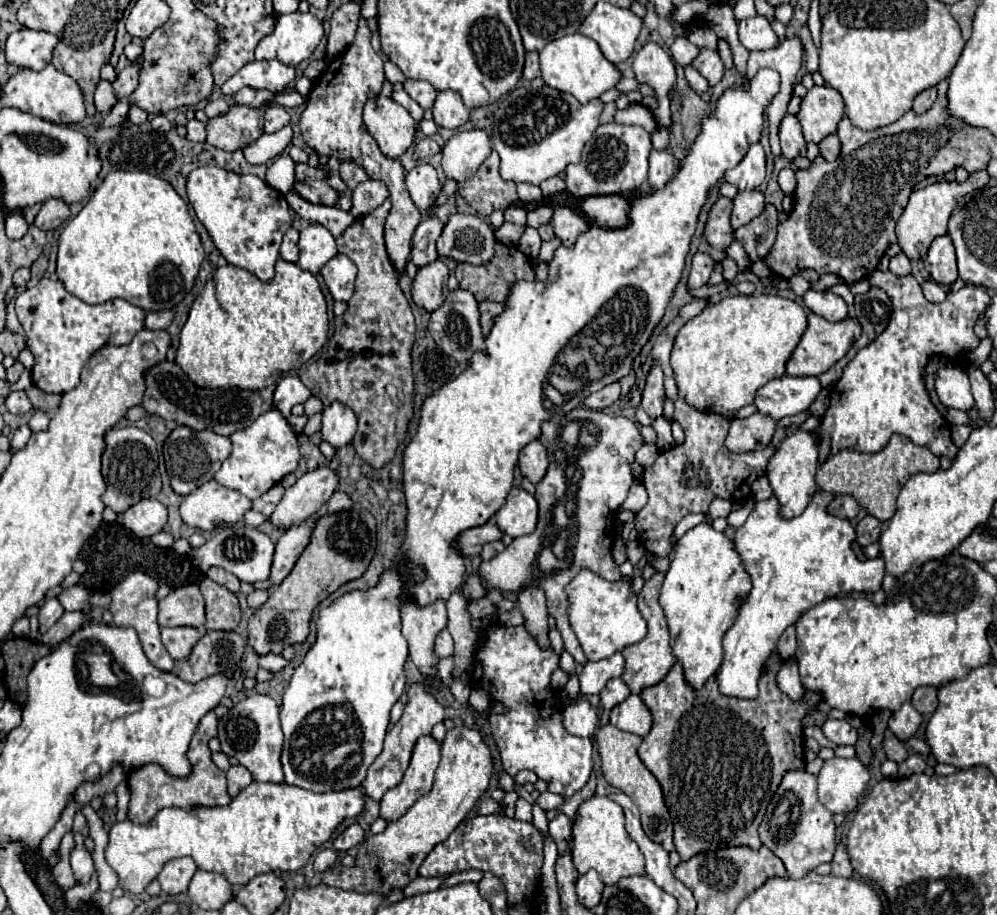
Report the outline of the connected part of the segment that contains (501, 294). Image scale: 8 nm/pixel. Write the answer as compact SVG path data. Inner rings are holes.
M496 242L496 248L494 248L494 258L488 262L488 264L480 264L480 266L472 266L472 264L458 264L456 266L456 278L460 282L460 288L462 290L470 290L478 302L484 302L484 300L494 300L494 302L500 302L500 304L506 304L506 298L508 298L508 292L510 292L510 286L516 282L516 280L536 280L536 274L534 274L534 268L532 268L532 260L520 252L516 246L506 246L506 244L500 244Z

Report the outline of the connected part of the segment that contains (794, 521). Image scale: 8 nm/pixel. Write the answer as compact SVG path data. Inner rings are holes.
M818 490L808 508L796 516L796 518L780 518L780 506L776 498L768 498L762 502L756 502L748 520L744 522L744 528L736 530L736 552L742 560L744 570L748 572L752 580L752 590L748 592L746 600L738 606L738 616L734 624L726 630L722 648L724 658L716 672L716 682L720 688L720 694L730 698L744 698L752 700L758 696L758 678L760 668L770 658L770 654L776 650L776 642L786 630L786 626L798 622L798 618L812 606L820 604L822 600L836 596L840 592L878 592L882 588L884 578L884 562L882 560L858 560L852 552L852 542L856 538L856 530L848 520L830 516L826 512L826 504L834 496L830 492Z

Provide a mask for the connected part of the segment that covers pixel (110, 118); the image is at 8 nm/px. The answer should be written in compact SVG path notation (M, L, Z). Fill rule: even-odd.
M124 98L124 100L118 100L118 104L110 110L110 114L104 118L104 122L102 122L100 126L102 126L102 128L116 126L116 124L120 124L120 122L126 118L126 114L128 114L128 100Z

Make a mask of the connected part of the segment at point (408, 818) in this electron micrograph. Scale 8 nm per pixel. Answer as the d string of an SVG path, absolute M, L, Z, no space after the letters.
M452 726L442 742L442 760L436 768L432 790L418 798L400 820L390 822L382 834L368 836L360 844L356 866L346 868L338 864L326 872L322 882L326 886L354 892L384 892L384 896L388 896L392 888L406 888L406 884L418 876L418 868L428 852L454 832L454 828L474 808L476 800L486 792L492 770L492 752L484 736L470 726Z

